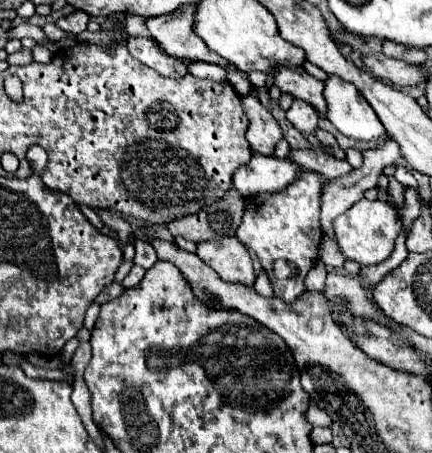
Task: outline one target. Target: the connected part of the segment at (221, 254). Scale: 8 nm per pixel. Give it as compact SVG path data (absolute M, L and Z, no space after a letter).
M224 237L220 241L198 243L196 255L210 265L224 281L254 285L256 273L246 247L236 237Z

